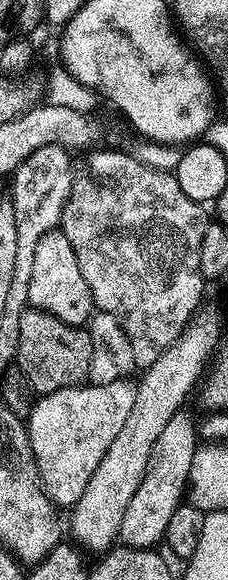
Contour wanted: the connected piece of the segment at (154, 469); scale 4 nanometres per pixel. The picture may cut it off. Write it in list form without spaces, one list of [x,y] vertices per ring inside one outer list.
[[[185,410],[177,411],[152,445],[140,485],[136,493],[132,493],[132,501],[128,501],[128,509],[124,509],[124,521],[120,521],[118,534],[125,546],[150,549],[158,545],[154,543],[161,544],[172,513],[176,513],[176,509],[184,502],[192,461],[200,446],[199,428],[186,414]]]

